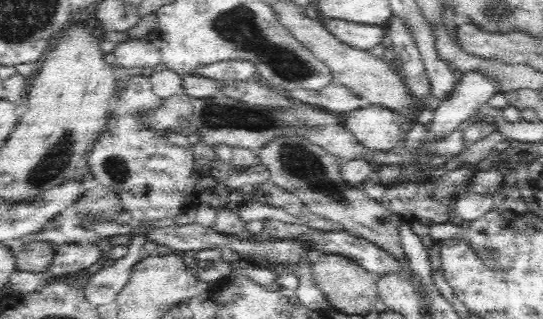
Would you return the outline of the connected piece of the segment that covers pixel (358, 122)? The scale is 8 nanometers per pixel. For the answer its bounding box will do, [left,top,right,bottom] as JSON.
[343,105,401,152]

